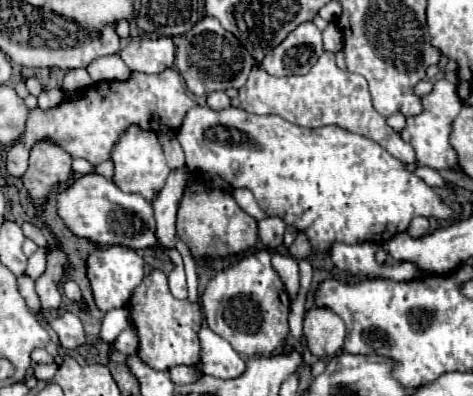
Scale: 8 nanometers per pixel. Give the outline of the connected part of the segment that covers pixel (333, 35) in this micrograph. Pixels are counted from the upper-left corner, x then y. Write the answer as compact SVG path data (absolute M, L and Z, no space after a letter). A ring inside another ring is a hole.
M329 22L329 26L323 30L323 48L327 52L339 52L343 48L343 36L335 22Z

